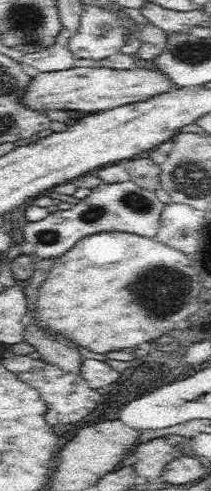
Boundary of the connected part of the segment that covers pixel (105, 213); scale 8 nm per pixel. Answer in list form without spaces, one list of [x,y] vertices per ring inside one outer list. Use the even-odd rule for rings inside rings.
[[[130,179],[121,183],[101,183],[97,187],[90,189],[91,192],[79,203],[73,204],[71,209],[57,210],[55,213],[50,213],[44,219],[35,222],[27,222],[23,227],[23,235],[25,241],[33,243],[36,248],[35,258],[47,259],[50,257],[61,257],[67,253],[77,241],[83,239],[87,235],[93,233],[103,233],[103,231],[125,231],[127,233],[136,233],[141,237],[156,237],[156,233],[160,224],[160,215],[165,207],[154,191],[139,187]]]

